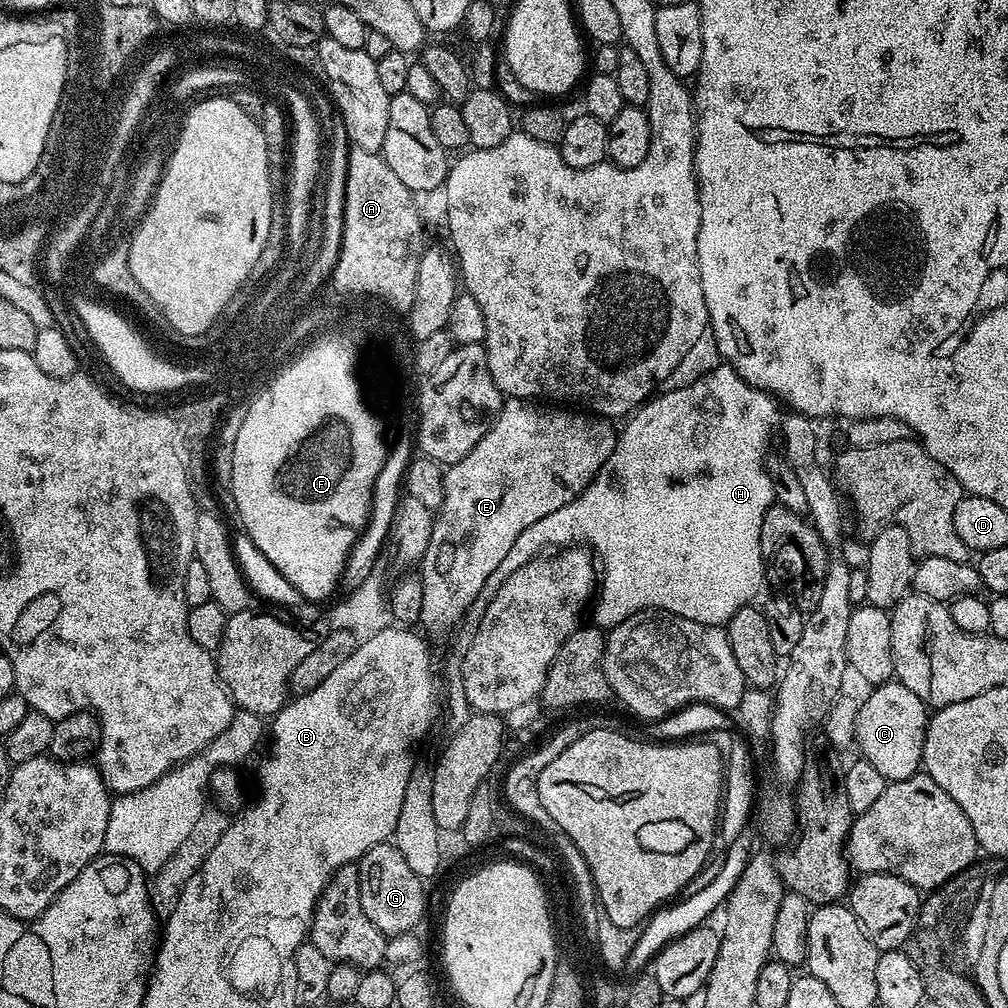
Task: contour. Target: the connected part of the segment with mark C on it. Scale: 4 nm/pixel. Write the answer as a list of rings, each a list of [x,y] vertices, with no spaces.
[[[899,682],[877,684],[856,709],[856,742],[859,755],[878,769],[885,781],[905,780],[917,775],[924,763],[924,739],[930,719],[929,709],[911,690]]]

